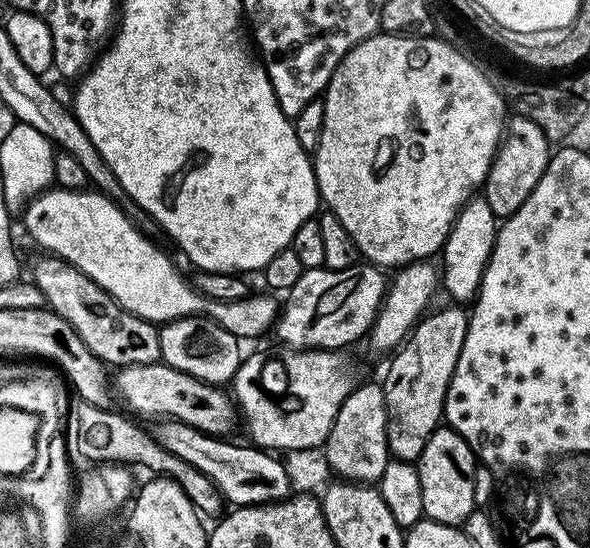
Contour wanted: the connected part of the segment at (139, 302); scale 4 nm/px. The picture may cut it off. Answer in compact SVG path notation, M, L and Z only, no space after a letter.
M58 187L48 188L28 200L22 210L23 225L27 233L40 245L40 250L46 251L52 257L60 257L68 261L73 267L77 267L97 287L101 287L116 301L125 311L137 315L146 321L166 323L176 321L182 317L204 316L209 321L215 321L225 331L229 331L234 337L246 339L246 337L259 337L262 333L270 334L276 321L279 320L281 312L280 302L270 292L255 292L245 299L236 301L209 301L203 294L195 290L190 280L183 278L183 273L171 262L171 257L155 241L147 238L148 234L138 229L132 221L127 218L125 211L117 207L113 199L105 194L96 191L94 188L85 189L61 189Z

